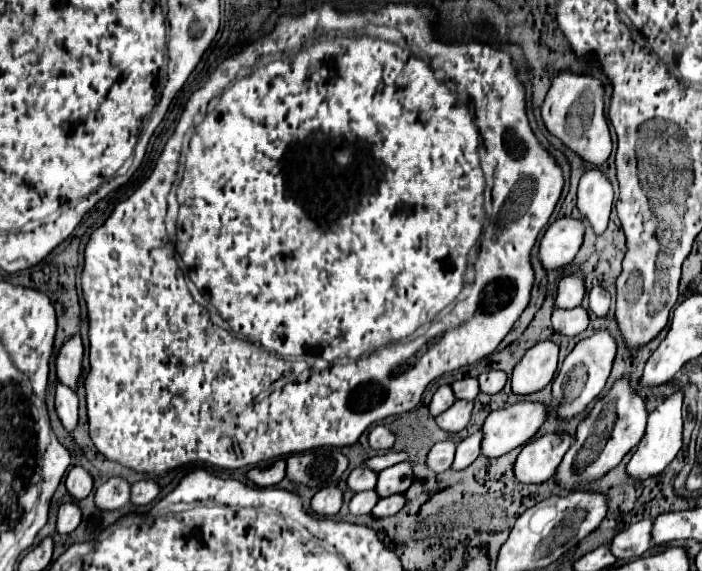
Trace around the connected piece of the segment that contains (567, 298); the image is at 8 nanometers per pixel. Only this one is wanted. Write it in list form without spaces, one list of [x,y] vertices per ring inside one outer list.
[[[582,272],[568,274],[568,276],[564,276],[560,280],[556,306],[558,308],[574,308],[574,306],[578,306],[582,302],[584,294],[586,294],[586,284],[584,284]]]

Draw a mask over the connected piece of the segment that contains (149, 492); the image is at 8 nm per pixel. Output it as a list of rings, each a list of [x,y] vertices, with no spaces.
[[[140,480],[132,486],[132,502],[134,504],[148,504],[160,494],[160,486],[156,480]]]

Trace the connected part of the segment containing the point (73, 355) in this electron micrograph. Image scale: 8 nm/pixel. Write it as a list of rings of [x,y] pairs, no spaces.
[[[72,334],[70,338],[66,338],[66,342],[60,346],[56,354],[58,380],[70,386],[72,390],[76,390],[76,382],[82,372],[82,354],[84,354],[84,348],[78,334]]]

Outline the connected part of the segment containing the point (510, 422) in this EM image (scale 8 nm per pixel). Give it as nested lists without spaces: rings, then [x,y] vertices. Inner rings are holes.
[[[518,400],[514,404],[508,404],[508,406],[502,406],[494,412],[490,412],[490,416],[486,418],[486,422],[482,426],[482,432],[484,432],[482,454],[488,458],[498,458],[518,446],[524,446],[540,430],[540,426],[548,420],[550,414],[552,414],[552,404],[524,402],[524,400]]]

